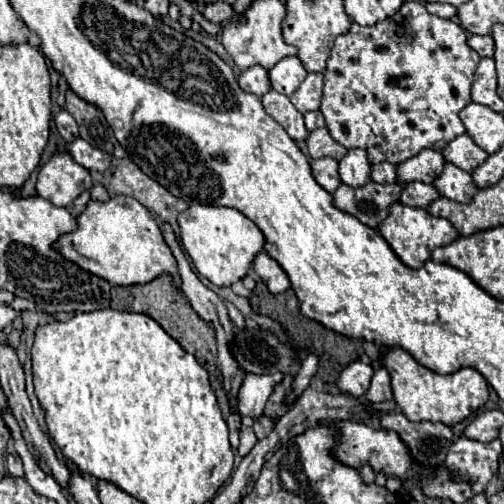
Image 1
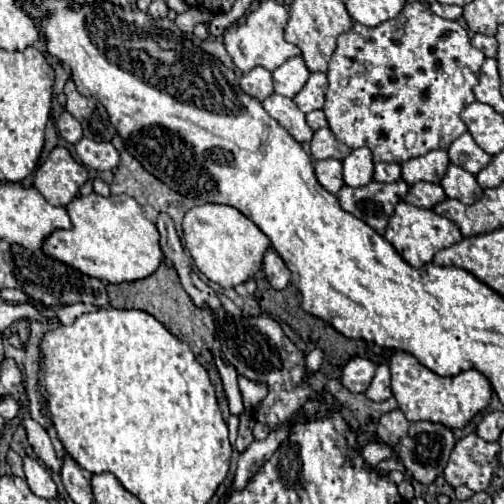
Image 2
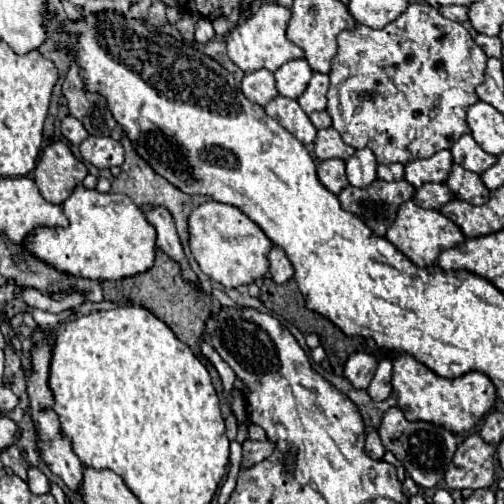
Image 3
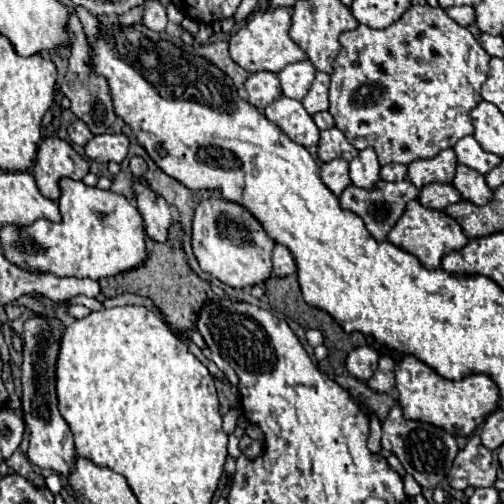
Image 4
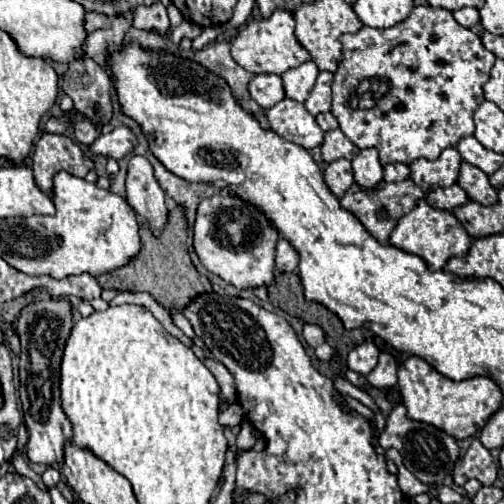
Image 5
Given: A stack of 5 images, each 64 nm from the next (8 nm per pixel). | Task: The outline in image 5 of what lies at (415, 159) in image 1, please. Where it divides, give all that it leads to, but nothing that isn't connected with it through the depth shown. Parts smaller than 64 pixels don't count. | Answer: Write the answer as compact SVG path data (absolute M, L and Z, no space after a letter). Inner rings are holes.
M446 148L436 160L420 158L410 164L410 178L422 190L430 190L432 186L452 186L458 178L460 154L456 148Z

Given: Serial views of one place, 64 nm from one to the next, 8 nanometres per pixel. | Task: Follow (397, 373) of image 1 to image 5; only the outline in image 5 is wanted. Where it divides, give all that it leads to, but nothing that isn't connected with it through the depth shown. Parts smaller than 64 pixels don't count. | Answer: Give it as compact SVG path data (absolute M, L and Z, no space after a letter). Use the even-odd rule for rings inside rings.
M408 356L400 364L398 390L410 420L432 424L458 440L474 436L478 430L482 430L488 418L502 406L502 392L488 376L474 376L462 382L452 382L418 356Z

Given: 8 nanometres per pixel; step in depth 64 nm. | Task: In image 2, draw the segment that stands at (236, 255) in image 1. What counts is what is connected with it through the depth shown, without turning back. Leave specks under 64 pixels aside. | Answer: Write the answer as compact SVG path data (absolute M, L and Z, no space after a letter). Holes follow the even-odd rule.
M202 204L186 212L182 220L184 244L196 268L214 284L232 288L252 278L262 266L262 254L270 246L268 236L242 212L224 204Z

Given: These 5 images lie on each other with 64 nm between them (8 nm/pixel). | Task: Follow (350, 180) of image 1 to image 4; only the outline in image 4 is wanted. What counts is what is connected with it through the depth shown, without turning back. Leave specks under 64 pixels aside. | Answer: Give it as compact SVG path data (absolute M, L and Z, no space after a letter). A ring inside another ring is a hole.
M372 148L360 150L350 162L350 180L358 188L372 188L380 180L380 164Z

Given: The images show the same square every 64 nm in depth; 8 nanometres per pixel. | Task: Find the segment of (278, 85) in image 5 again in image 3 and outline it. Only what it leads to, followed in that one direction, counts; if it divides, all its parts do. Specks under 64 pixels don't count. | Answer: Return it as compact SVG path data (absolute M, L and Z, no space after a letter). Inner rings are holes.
M264 68L246 74L244 80L240 82L240 88L248 100L252 100L260 106L264 106L268 100L278 96L278 90L274 86L274 74Z

